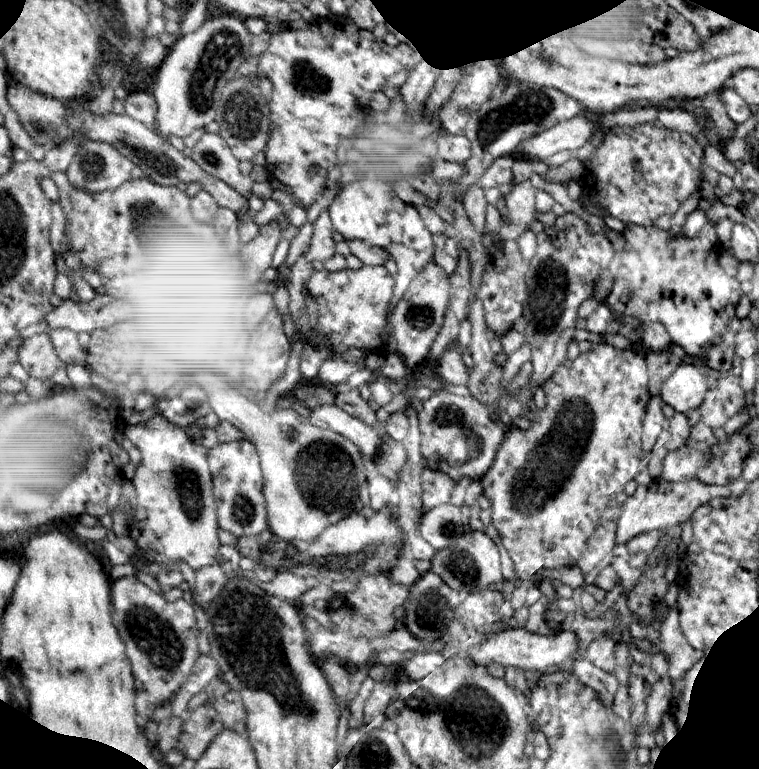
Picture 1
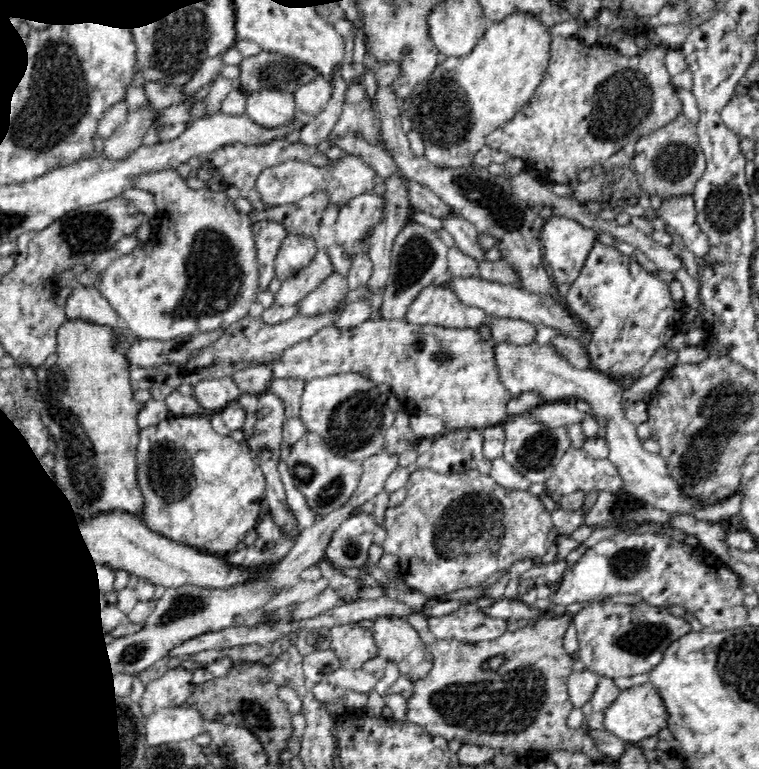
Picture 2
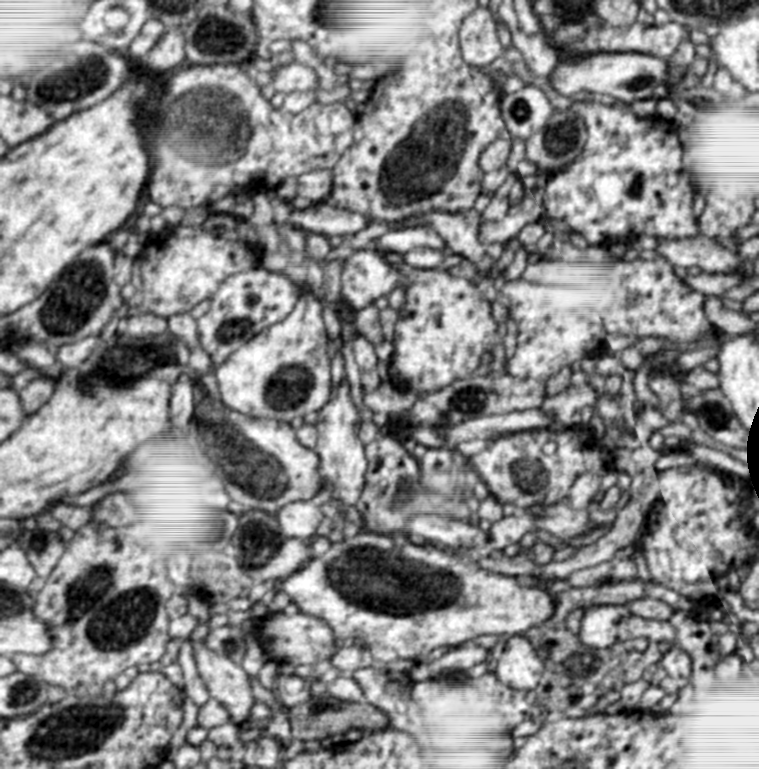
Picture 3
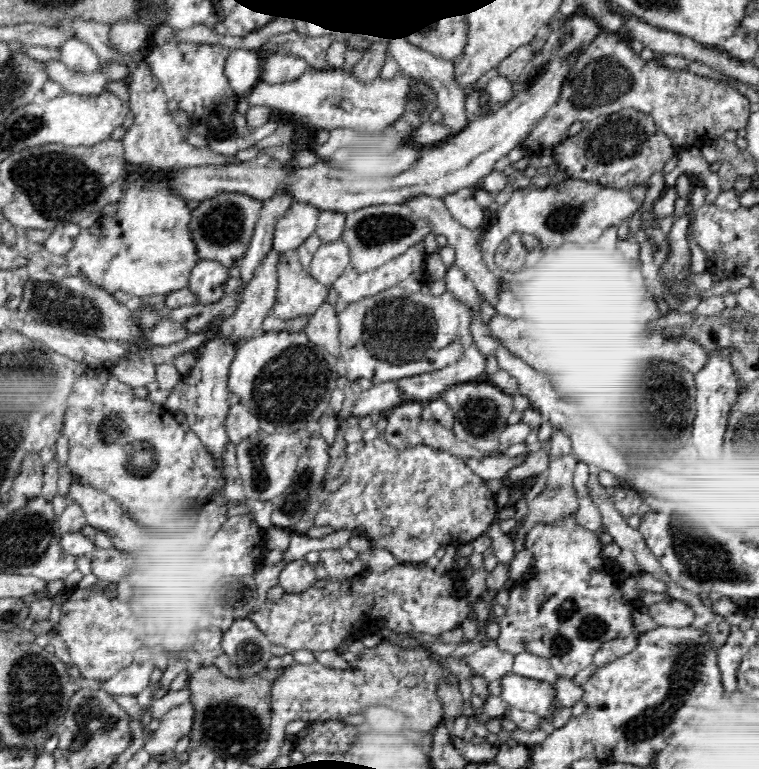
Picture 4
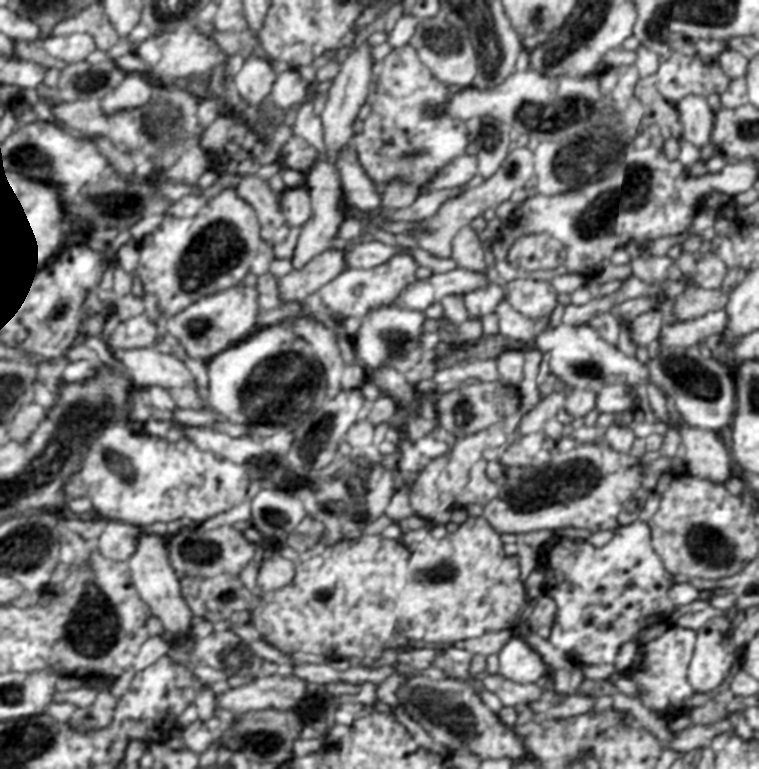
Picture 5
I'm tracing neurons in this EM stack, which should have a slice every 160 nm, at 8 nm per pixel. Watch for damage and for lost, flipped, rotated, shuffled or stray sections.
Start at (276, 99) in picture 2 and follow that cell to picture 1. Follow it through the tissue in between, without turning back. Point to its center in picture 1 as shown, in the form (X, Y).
(37, 356)

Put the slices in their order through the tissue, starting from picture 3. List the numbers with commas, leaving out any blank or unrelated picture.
3, 1, 5, 4, 2

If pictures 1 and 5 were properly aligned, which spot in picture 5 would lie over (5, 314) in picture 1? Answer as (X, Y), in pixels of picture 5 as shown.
(289, 30)

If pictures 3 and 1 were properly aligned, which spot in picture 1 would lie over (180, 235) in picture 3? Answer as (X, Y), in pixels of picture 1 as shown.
(141, 510)

